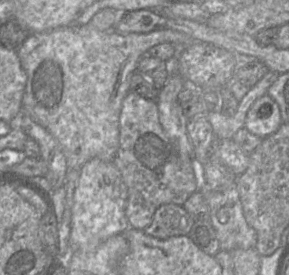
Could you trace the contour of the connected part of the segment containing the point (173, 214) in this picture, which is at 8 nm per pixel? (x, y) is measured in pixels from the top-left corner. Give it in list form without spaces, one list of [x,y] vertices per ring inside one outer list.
[[[163,204],[155,211],[152,223],[143,231],[158,239],[187,236],[193,223],[193,218],[182,206]]]

